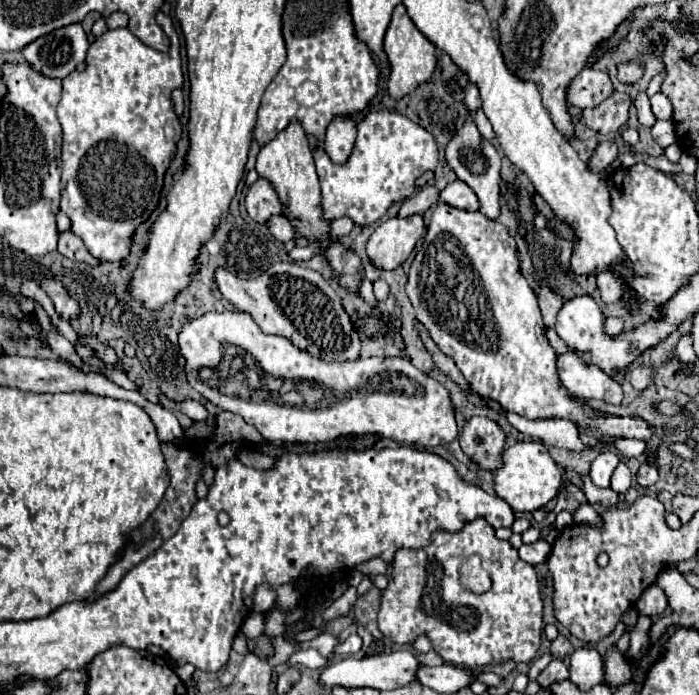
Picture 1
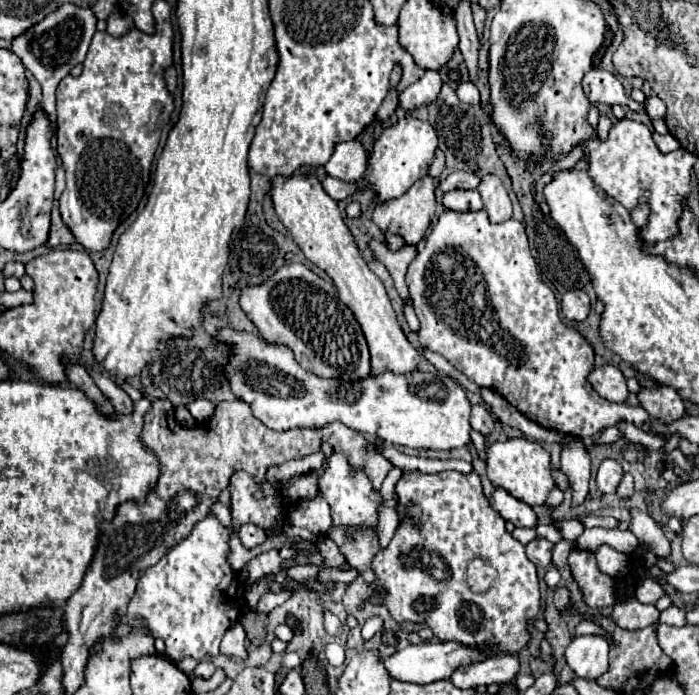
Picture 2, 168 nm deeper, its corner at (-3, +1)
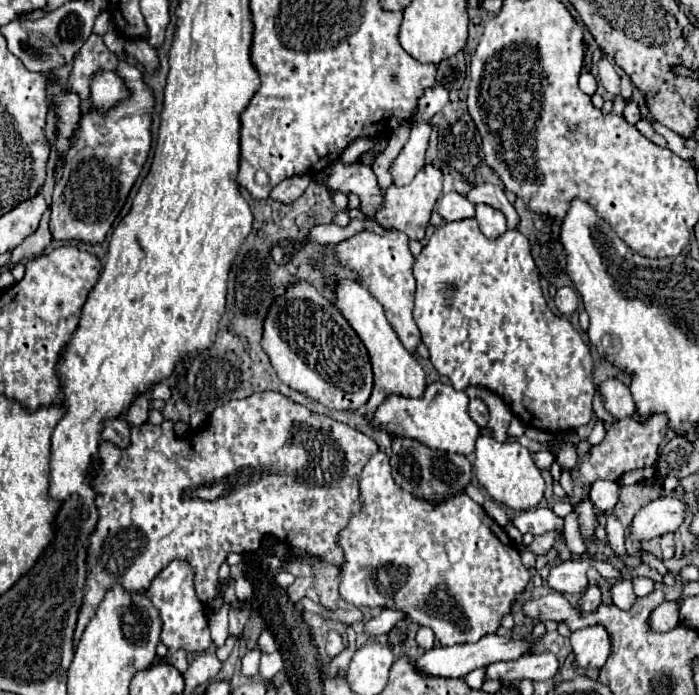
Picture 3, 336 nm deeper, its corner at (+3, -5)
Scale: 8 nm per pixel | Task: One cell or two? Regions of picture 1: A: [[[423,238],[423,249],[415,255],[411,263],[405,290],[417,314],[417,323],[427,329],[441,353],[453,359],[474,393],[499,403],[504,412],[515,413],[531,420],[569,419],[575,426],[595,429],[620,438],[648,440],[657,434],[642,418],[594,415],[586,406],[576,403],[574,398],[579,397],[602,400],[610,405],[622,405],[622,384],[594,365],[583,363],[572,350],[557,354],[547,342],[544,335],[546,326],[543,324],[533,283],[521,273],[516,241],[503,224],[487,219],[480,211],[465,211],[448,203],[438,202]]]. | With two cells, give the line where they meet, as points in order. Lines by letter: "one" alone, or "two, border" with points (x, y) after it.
A: two, border (557, 354), (555, 367), (558, 382), (573, 399)

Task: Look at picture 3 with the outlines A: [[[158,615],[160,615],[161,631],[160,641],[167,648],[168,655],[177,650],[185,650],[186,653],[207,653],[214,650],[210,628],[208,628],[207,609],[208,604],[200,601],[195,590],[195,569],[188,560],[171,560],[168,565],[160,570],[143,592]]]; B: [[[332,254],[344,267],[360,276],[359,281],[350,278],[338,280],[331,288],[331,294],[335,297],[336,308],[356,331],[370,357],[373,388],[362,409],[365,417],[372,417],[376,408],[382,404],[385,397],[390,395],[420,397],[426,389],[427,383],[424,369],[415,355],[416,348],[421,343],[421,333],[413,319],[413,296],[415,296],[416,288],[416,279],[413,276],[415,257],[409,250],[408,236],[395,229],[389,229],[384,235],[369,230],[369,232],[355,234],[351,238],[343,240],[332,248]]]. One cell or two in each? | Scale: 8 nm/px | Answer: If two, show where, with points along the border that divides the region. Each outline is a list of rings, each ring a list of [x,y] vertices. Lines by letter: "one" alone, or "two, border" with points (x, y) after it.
A: one
B: two, border (358, 283), (361, 283), (381, 305), (399, 341), (414, 355)

